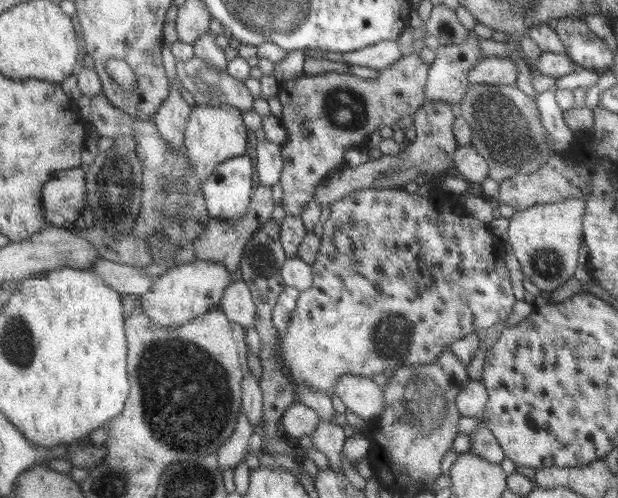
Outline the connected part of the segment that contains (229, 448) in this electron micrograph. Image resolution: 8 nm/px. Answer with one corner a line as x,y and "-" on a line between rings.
239,413
233,435
216,453
222,470
235,469
243,462
248,455
249,439
253,434
253,425
249,418
245,413

